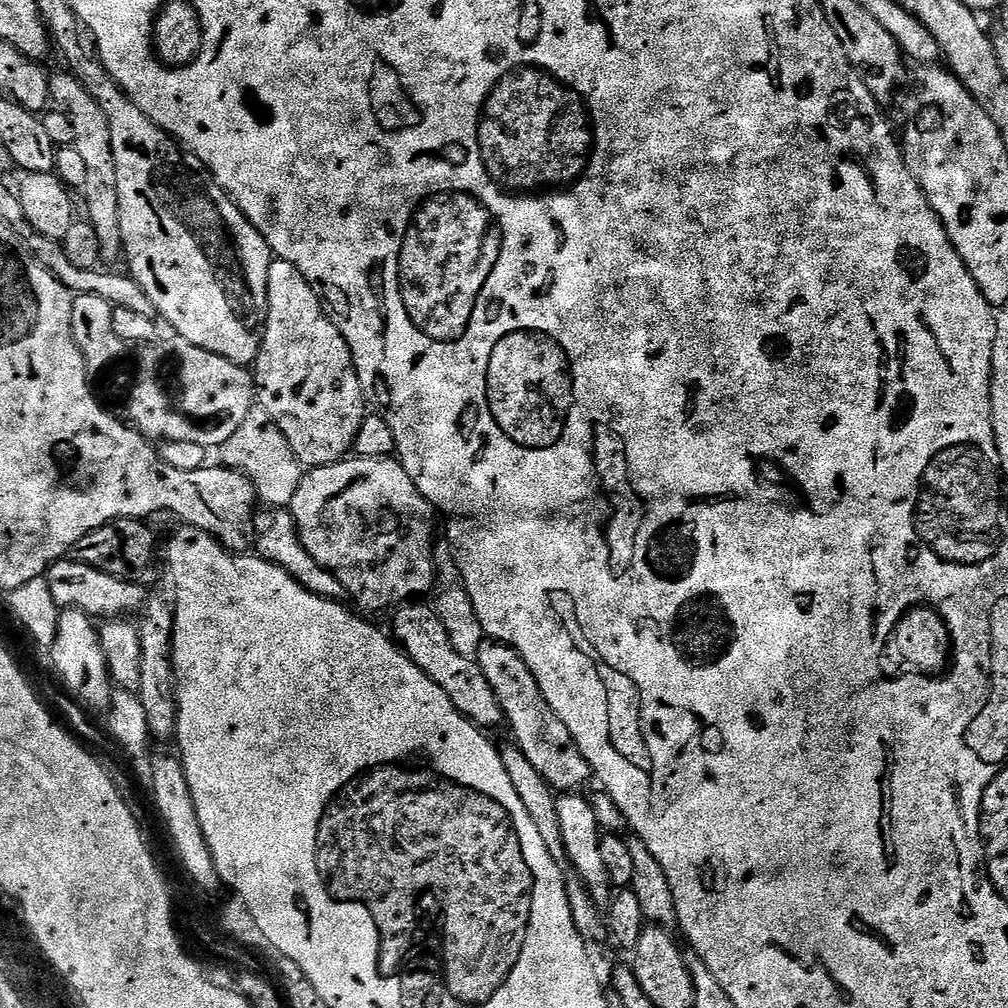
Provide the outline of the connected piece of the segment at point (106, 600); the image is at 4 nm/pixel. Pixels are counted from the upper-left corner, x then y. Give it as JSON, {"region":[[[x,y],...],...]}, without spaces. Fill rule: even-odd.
{"region":[[[65,558],[52,564],[48,567],[46,579],[50,586],[50,592],[54,594],[54,602],[62,610],[65,608],[77,608],[87,613],[93,618],[124,618],[129,614],[128,612],[139,613],[146,603],[146,591],[140,584],[131,584],[128,578],[114,572],[103,572],[89,564],[83,564],[81,560],[75,558]]]}

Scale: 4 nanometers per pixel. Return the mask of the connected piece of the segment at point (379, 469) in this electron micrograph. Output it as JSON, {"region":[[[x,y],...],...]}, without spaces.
{"region":[[[345,458],[338,461],[337,464],[327,464],[321,468],[307,469],[300,477],[300,485],[294,494],[290,511],[294,522],[298,526],[298,534],[302,538],[302,546],[306,546],[306,550],[310,550],[310,556],[315,560],[319,560],[326,570],[330,570],[330,574],[334,574],[334,578],[338,578],[338,582],[342,582],[342,586],[346,586],[349,597],[360,603],[359,611],[364,614],[372,614],[368,612],[388,612],[415,601],[417,598],[424,598],[428,591],[436,584],[436,519],[438,513],[425,496],[420,493],[418,486],[414,486],[414,482],[410,478],[410,474],[406,474],[403,464],[399,459],[389,458]]]}

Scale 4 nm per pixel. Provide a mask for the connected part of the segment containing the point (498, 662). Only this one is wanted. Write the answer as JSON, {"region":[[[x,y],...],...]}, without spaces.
{"region":[[[491,638],[485,639],[474,657],[482,666],[482,672],[490,681],[490,686],[494,686],[494,694],[504,711],[504,719],[507,727],[512,727],[512,736],[515,747],[526,754],[526,758],[534,765],[534,770],[550,782],[550,786],[560,794],[572,794],[583,786],[587,780],[593,779],[590,762],[582,754],[578,742],[574,742],[574,734],[554,714],[554,710],[546,702],[546,698],[540,689],[540,683],[534,678],[530,666],[508,644],[501,640]]]}

